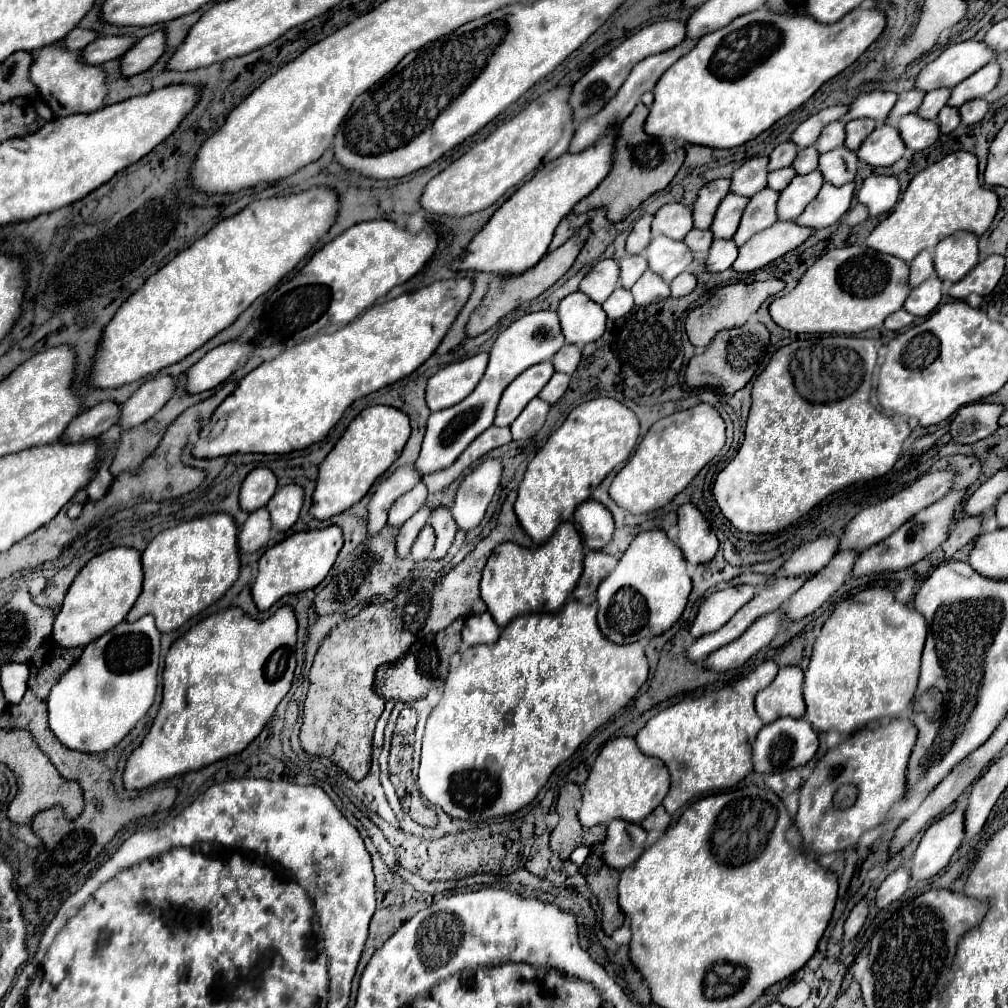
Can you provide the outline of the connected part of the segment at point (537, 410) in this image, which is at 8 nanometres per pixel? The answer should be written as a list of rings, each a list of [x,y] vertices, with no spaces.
[[[533,398],[525,410],[517,416],[517,420],[511,424],[513,440],[525,440],[535,436],[535,432],[545,424],[545,416],[549,412],[549,402],[543,402],[541,398]]]

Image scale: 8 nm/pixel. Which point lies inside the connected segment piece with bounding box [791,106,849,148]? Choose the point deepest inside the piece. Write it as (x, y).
(808, 133)

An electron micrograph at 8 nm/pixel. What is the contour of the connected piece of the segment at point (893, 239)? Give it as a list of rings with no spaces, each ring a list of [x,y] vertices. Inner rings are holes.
[[[953,152],[943,160],[919,172],[907,186],[897,208],[881,220],[865,244],[877,252],[899,256],[911,262],[921,250],[935,248],[953,232],[967,230],[977,236],[985,234],[999,208],[997,194],[979,184],[977,158],[971,152]]]

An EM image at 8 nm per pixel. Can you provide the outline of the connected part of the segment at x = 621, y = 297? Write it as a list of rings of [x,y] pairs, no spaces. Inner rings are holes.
[[[617,288],[601,306],[609,318],[613,318],[613,320],[621,318],[623,314],[627,314],[633,308],[633,294],[629,290]]]

